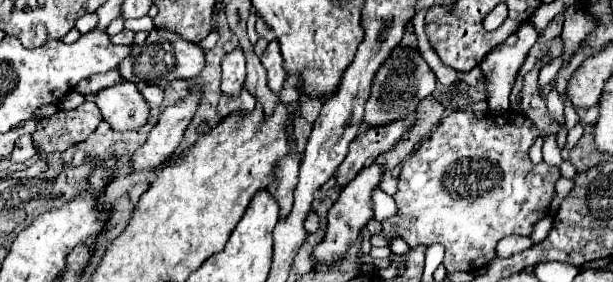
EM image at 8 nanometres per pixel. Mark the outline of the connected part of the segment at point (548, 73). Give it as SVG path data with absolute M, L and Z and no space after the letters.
M560 53L550 65L544 65L542 69L540 69L540 87L546 87L546 81L552 81L554 77L556 77L556 73L560 71L560 67L562 67L562 63L564 63L564 53Z

